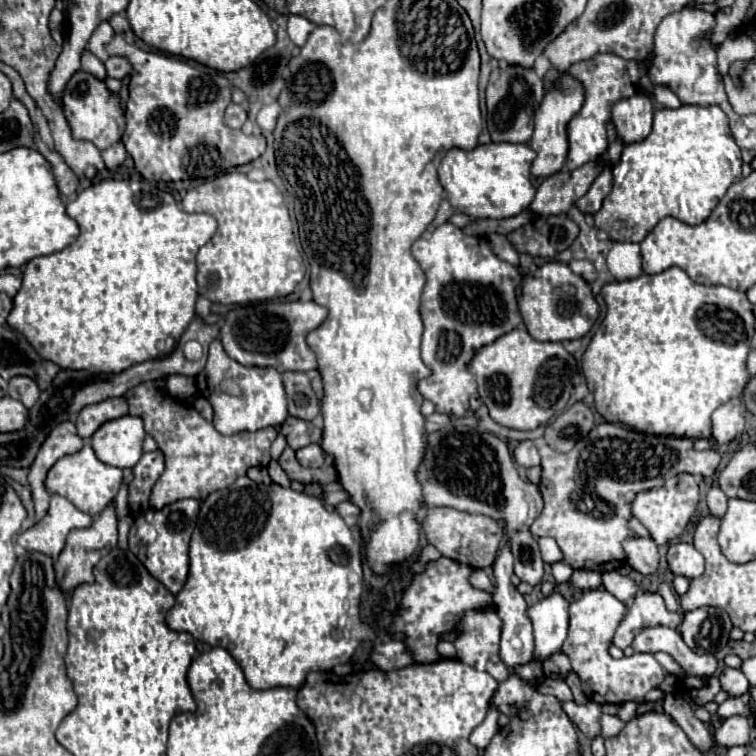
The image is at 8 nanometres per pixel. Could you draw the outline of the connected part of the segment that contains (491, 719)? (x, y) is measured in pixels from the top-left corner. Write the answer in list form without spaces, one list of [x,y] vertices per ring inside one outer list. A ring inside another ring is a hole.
[[[493,708],[489,710],[489,716],[485,718],[483,724],[479,724],[473,732],[471,732],[471,744],[477,746],[479,750],[485,750],[493,738],[493,734],[497,732],[497,712],[493,712]]]

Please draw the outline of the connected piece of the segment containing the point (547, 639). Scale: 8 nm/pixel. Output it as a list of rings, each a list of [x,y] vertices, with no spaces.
[[[553,592],[527,608],[527,616],[533,622],[535,656],[545,660],[545,656],[559,652],[569,628],[569,600],[561,592]]]

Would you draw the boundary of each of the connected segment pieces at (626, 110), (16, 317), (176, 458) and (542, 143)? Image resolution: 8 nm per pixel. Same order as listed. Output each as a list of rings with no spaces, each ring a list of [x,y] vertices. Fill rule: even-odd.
[[[637,94],[631,98],[623,98],[611,108],[611,122],[617,132],[617,138],[623,144],[641,142],[651,132],[651,120],[657,106],[651,98]]]
[[[101,180],[99,184],[93,184],[89,188],[85,188],[73,202],[67,204],[67,214],[79,224],[79,238],[69,244],[67,248],[47,254],[47,256],[39,256],[33,258],[25,270],[23,270],[23,286],[19,290],[19,294],[13,298],[13,310],[7,318],[7,324],[15,330],[19,330],[29,344],[33,344],[33,348],[37,348],[39,356],[45,356],[45,360],[55,362],[57,366],[61,366],[63,370],[87,370],[87,372],[123,372],[139,362],[145,360],[155,360],[162,356],[168,356],[173,348],[177,346],[181,334],[187,330],[187,326],[193,322],[195,318],[195,302],[197,302],[197,282],[195,282],[195,274],[197,274],[197,264],[195,264],[195,256],[197,250],[201,246],[205,246],[211,236],[217,230],[217,220],[209,214],[189,214],[185,210],[179,208],[179,204],[175,202],[175,198],[169,192],[157,190],[157,186],[153,182],[127,182],[127,180]]]
[[[159,378],[143,382],[125,392],[129,414],[141,416],[145,420],[147,432],[155,438],[157,444],[161,444],[161,452],[165,454],[165,472],[157,480],[151,494],[153,508],[163,508],[183,498],[205,500],[209,492],[227,488],[239,476],[245,476],[247,468],[269,464],[269,448],[271,442],[277,438],[275,428],[223,436],[195,408],[171,398],[165,382],[165,378]]]
[[[563,76],[555,88],[549,88],[539,110],[535,112],[535,132],[533,138],[529,142],[529,146],[535,150],[537,158],[531,166],[531,174],[533,178],[541,180],[545,176],[551,176],[555,172],[559,172],[567,160],[567,122],[573,118],[573,114],[577,114],[577,110],[583,104],[585,90],[581,88],[581,84],[577,84],[577,80]]]

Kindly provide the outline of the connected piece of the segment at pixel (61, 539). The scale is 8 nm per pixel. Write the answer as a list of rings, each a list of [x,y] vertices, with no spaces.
[[[53,494],[47,516],[29,530],[23,530],[17,536],[17,542],[25,550],[43,552],[51,558],[57,558],[63,548],[67,534],[75,528],[89,528],[93,518],[81,510],[77,510],[67,498]]]

